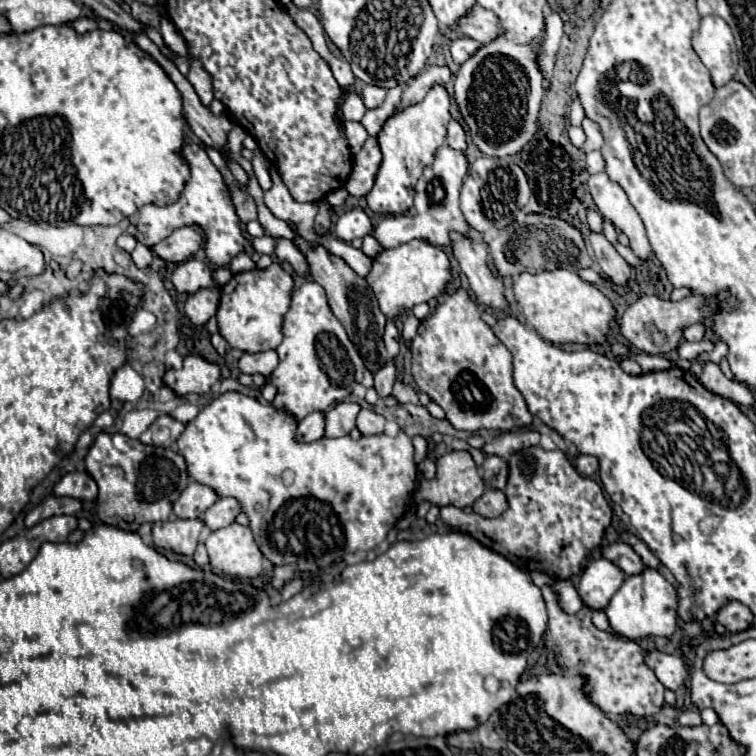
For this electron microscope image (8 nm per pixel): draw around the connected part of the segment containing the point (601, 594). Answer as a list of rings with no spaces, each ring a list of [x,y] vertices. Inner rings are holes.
[[[605,558],[591,560],[583,574],[579,576],[579,596],[585,606],[593,610],[603,610],[613,594],[621,588],[625,574],[617,570],[617,566]]]

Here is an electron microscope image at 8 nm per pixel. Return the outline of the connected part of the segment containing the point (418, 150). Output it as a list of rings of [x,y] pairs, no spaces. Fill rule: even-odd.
[[[435,86],[427,92],[425,100],[391,116],[377,134],[383,160],[375,176],[375,184],[367,194],[367,204],[379,214],[405,214],[413,208],[413,192],[423,168],[431,166],[437,150],[445,144],[449,114],[449,94],[443,86]]]

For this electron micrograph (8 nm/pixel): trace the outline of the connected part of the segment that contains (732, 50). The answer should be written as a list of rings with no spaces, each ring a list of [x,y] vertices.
[[[705,16],[693,34],[693,48],[709,68],[715,86],[723,86],[734,77],[738,67],[735,39],[729,24],[717,16]]]

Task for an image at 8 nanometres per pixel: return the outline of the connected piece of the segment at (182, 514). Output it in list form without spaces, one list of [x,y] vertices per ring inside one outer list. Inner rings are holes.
[[[191,482],[173,504],[173,514],[177,518],[201,518],[203,512],[217,502],[217,498],[219,496],[209,490],[209,486]]]

